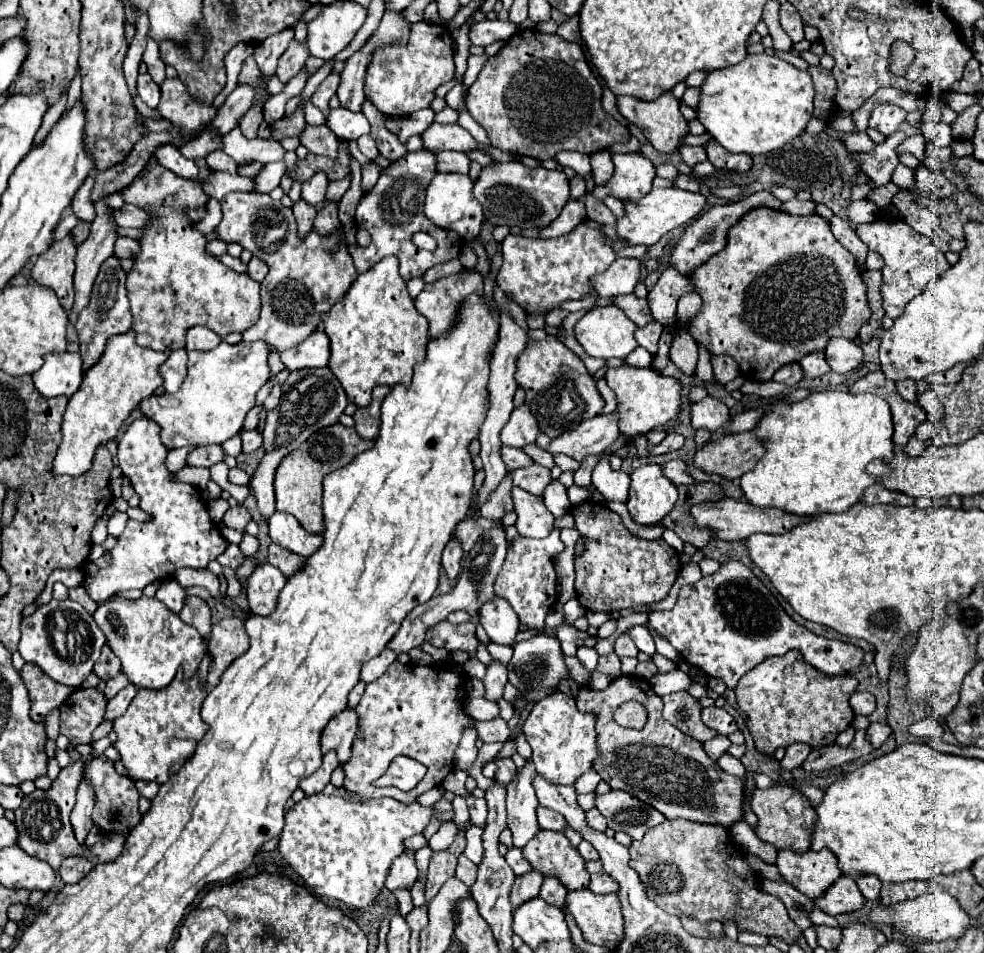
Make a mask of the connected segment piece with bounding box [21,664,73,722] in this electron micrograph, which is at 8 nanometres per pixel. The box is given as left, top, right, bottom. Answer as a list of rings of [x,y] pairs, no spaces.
[[[25,664],[21,670],[21,678],[29,690],[29,698],[31,698],[31,718],[35,722],[45,720],[45,716],[61,706],[67,696],[73,692],[69,686],[57,684],[55,680],[51,680],[43,670],[39,670],[39,666],[35,664]]]

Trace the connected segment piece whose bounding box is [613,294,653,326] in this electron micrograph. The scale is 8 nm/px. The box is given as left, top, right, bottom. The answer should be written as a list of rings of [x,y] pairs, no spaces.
[[[635,294],[615,296],[615,298],[613,298],[613,304],[619,306],[619,308],[627,314],[627,318],[631,318],[637,326],[645,326],[647,322],[653,320],[653,318],[649,316],[647,300],[641,300],[641,298],[637,298]]]

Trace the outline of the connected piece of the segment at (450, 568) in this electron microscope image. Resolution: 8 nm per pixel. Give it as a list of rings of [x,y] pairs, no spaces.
[[[449,540],[449,544],[443,550],[443,560],[441,560],[441,566],[445,568],[445,574],[447,574],[449,580],[455,580],[459,576],[459,572],[461,572],[461,556],[463,556],[463,550],[461,550],[459,542]]]

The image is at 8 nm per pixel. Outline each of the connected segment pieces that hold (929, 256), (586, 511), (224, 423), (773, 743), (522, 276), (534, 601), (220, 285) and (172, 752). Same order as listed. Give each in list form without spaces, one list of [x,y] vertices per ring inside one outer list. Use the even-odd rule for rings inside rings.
[[[881,212],[877,218],[869,224],[857,224],[855,226],[857,236],[867,244],[869,250],[875,250],[883,256],[885,268],[883,268],[883,284],[881,284],[881,298],[883,298],[883,310],[893,320],[903,314],[907,302],[921,294],[929,282],[937,282],[945,270],[949,270],[949,262],[945,254],[925,236],[917,234],[907,222],[901,218],[891,218],[889,214]]]
[[[585,500],[577,506],[573,506],[571,514],[575,520],[575,530],[581,534],[583,548],[585,548],[581,556],[575,556],[575,592],[577,592],[579,604],[585,610],[611,612],[611,610],[619,610],[619,608],[633,608],[635,604],[659,602],[667,596],[669,588],[673,586],[673,582],[679,576],[681,562],[679,562],[679,554],[663,538],[643,540],[643,538],[633,536],[619,520],[619,514],[611,512],[601,502]]]
[[[221,342],[209,352],[189,352],[187,376],[175,394],[151,396],[141,402],[145,418],[161,428],[161,440],[167,450],[183,446],[223,444],[239,432],[247,412],[255,406],[255,394],[269,380],[267,342],[239,342],[235,346]]]
[[[791,652],[787,656],[767,658],[755,670],[747,672],[735,688],[737,706],[747,714],[747,728],[759,752],[773,756],[777,748],[787,748],[795,742],[809,744],[811,748],[829,746],[837,736],[853,724],[853,710],[849,698],[857,688],[853,676],[827,676],[819,674],[811,680],[811,668]]]
[[[581,222],[573,232],[551,238],[523,238],[509,234],[503,240],[503,264],[497,272],[497,284],[505,294],[513,294],[517,304],[529,314],[547,314],[565,300],[581,300],[591,294],[589,278],[607,270],[615,252],[605,244],[605,236],[595,222]]]
[[[553,530],[543,540],[521,538],[517,536],[505,556],[505,562],[495,578],[495,594],[505,598],[519,616],[519,622],[527,630],[535,630],[537,634],[545,628],[545,616],[557,602],[557,576],[555,576],[555,558],[563,552],[565,546],[559,538],[559,530]]]
[[[151,160],[145,170],[121,190],[121,196],[125,204],[135,204],[151,214],[151,222],[143,228],[143,236],[139,238],[141,250],[133,258],[133,268],[127,272],[127,298],[133,314],[131,330],[135,332],[135,342],[139,346],[147,346],[157,352],[165,352],[167,348],[179,350],[185,346],[187,330],[197,324],[213,330],[217,336],[221,336],[221,340],[225,340],[227,334],[243,332],[259,320],[259,282],[251,280],[247,274],[229,270],[219,262],[219,258],[207,254],[205,234],[195,230],[195,222],[187,216],[187,210],[201,208],[209,200],[199,182],[187,182],[185,178],[179,178],[171,170],[163,168],[157,160]]]
[[[177,674],[175,680],[161,690],[137,690],[127,712],[113,722],[113,730],[119,736],[113,746],[119,750],[121,762],[133,780],[163,784],[171,776],[171,770],[177,770],[179,764],[193,754],[195,746],[209,728],[199,716],[205,696],[207,690],[201,688],[197,674],[189,680]]]

